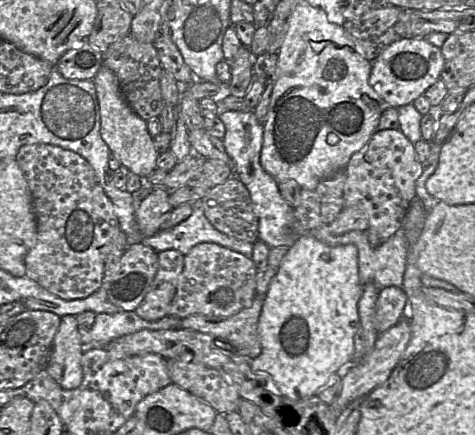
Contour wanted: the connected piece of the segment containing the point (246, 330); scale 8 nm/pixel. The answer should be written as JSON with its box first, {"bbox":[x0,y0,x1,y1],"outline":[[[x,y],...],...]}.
{"bbox":[180,296,264,358],"outline":[[[256,296],[249,308],[228,318],[192,315],[180,322],[180,328],[211,335],[228,344],[236,354],[256,358],[261,353],[258,321],[264,296]]]}

